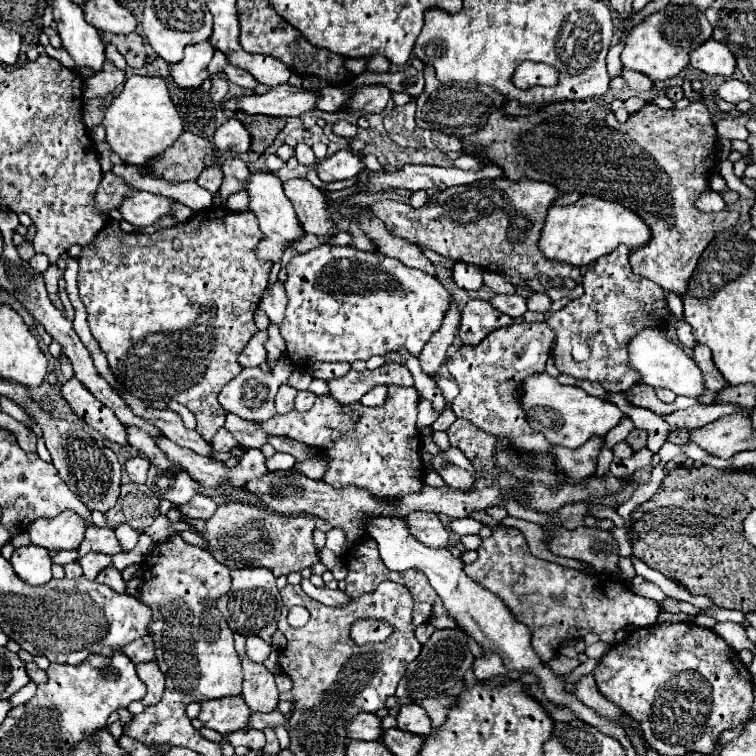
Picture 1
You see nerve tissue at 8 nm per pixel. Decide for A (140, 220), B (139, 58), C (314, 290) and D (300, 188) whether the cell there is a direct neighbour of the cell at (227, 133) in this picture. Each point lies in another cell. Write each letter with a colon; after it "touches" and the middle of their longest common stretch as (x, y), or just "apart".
A: apart
B: apart
C: apart
D: apart

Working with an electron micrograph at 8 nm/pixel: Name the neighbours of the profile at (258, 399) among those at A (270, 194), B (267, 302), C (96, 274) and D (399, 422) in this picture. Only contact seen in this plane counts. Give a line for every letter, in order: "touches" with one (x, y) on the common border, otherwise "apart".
A: apart
B: apart
C: touches (220, 390)
D: touches (268, 418)

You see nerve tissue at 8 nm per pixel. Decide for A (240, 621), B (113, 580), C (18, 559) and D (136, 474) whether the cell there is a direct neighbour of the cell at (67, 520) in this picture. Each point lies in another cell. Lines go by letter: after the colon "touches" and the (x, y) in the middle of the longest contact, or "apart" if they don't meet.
A: apart
B: apart
C: touches (40, 546)
D: apart

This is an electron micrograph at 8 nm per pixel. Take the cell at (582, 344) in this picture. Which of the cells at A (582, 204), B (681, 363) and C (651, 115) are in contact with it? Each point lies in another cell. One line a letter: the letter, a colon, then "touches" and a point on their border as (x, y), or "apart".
A: touches (611, 252)
B: touches (631, 341)
C: touches (643, 276)

